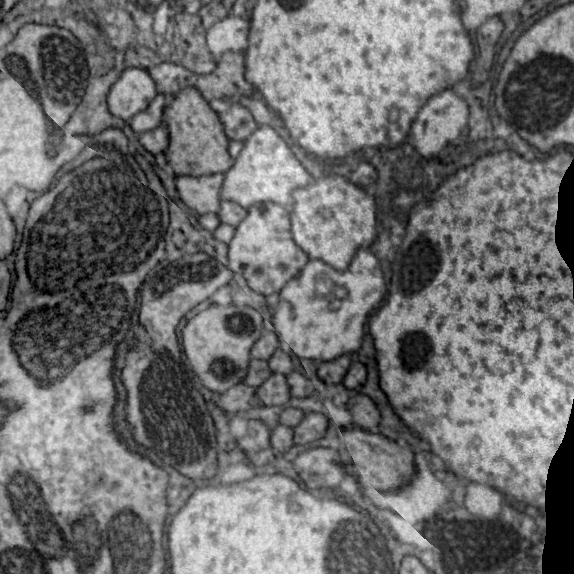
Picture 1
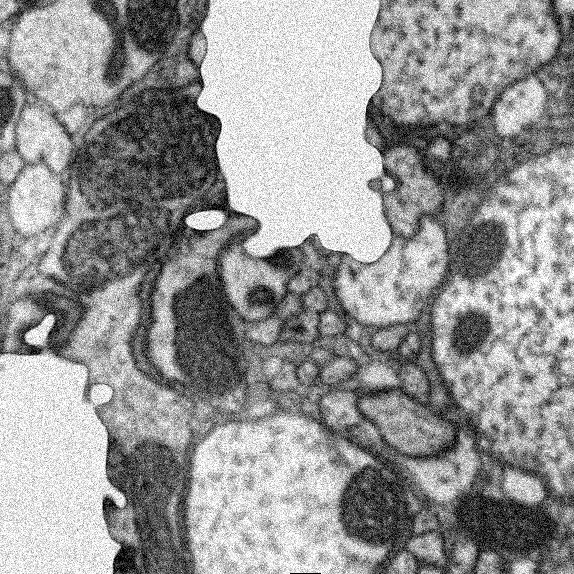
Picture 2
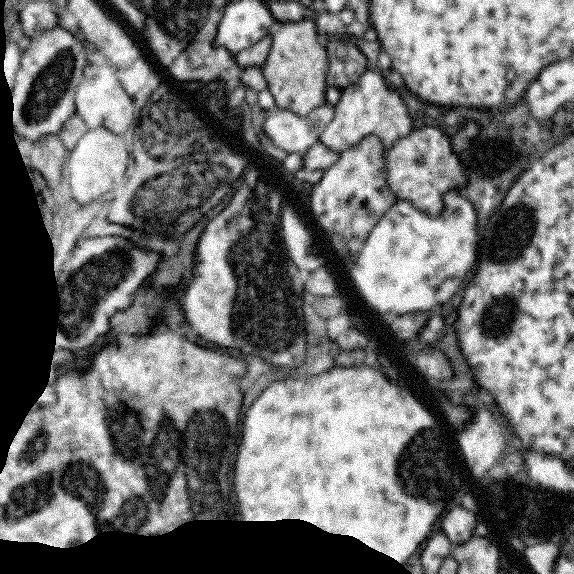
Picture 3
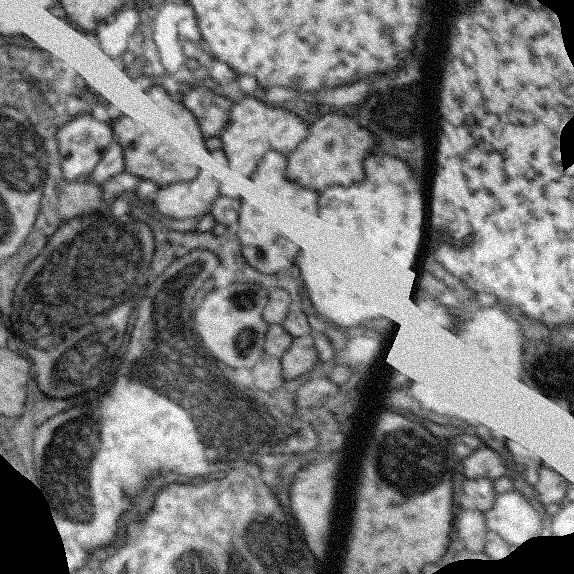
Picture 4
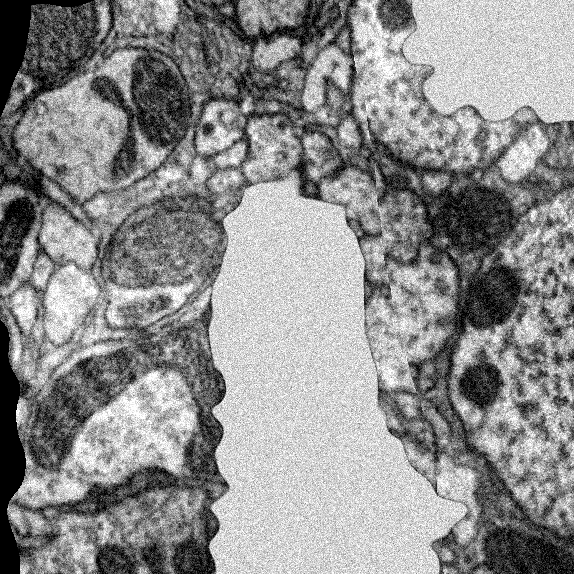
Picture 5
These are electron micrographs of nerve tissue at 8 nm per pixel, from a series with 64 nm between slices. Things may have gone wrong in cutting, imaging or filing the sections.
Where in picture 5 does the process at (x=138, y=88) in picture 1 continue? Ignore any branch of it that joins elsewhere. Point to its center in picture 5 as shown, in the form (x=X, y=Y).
(x=221, y=124)

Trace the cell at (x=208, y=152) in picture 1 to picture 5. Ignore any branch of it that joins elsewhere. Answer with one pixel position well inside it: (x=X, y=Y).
(x=275, y=168)

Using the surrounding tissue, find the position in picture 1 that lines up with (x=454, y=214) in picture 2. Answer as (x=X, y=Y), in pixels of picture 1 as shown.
(x=382, y=239)

